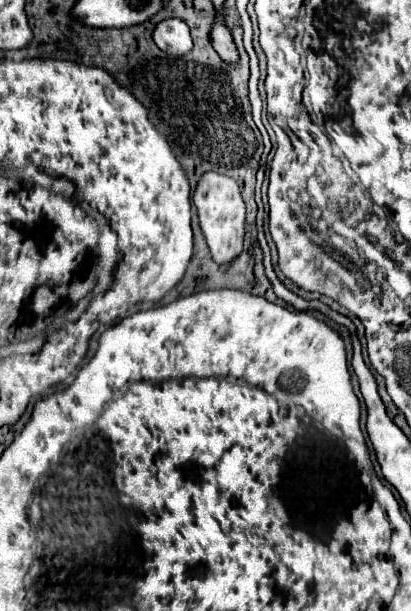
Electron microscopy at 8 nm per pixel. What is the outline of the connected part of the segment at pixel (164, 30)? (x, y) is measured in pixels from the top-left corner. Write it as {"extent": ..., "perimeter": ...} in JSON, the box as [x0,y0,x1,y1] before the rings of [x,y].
{"extent":[154,18,192,56],"perimeter":[[[170,18],[170,20],[160,22],[154,30],[154,42],[162,52],[172,54],[172,56],[184,56],[192,50],[190,30],[178,18]]]}

